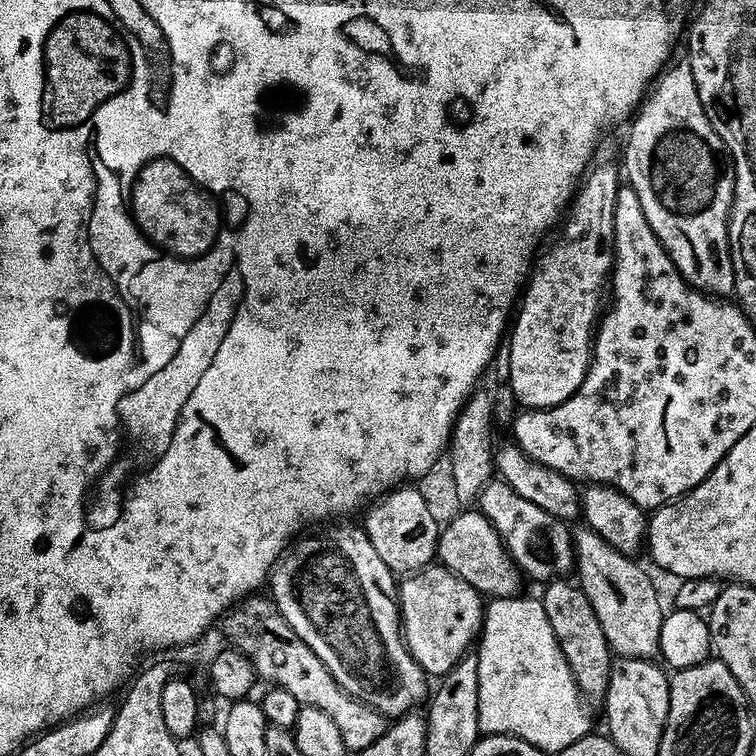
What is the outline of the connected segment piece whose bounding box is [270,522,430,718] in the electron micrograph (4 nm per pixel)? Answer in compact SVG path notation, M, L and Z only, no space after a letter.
M332 522L316 530L321 530L321 532L313 534L312 548L289 547L281 555L280 559L272 565L270 573L272 592L270 591L270 598L276 603L280 616L286 618L286 622L294 630L294 634L298 634L298 638L302 638L302 642L306 642L306 646L310 646L310 650L314 650L314 654L318 654L318 658L322 658L322 662L326 666L326 670L330 670L334 682L338 682L338 686L342 686L342 690L346 690L346 694L350 694L354 699L361 700L366 706L378 710L386 718L407 716L413 710L419 709L416 707L420 703L425 703L426 697L430 692L430 686L428 688L430 677L428 673L422 670L422 666L418 666L418 662L414 662L414 658L410 654L410 650L406 646L402 635L397 577L386 566L386 562L382 562L382 558L378 558L378 550L374 550L374 546L370 546L370 538L365 534L363 527L356 525L355 528L354 525L348 523L352 522Z

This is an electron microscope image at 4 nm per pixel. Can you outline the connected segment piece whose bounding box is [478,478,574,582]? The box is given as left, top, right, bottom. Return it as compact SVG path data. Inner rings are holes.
M493 478L482 489L478 497L478 511L487 518L490 526L494 526L510 558L527 579L529 576L532 580L547 582L567 577L573 571L574 549L569 525L554 518L554 514L546 514L542 506L534 506L534 502L522 498L522 494L514 494L504 480Z

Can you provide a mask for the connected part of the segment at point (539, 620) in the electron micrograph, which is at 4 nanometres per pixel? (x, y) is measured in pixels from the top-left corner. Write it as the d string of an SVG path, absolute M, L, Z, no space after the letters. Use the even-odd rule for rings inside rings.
M525 594L514 596L501 596L487 601L484 609L484 627L478 637L478 726L481 733L486 736L516 736L520 740L530 742L535 748L541 748L546 754L559 754L570 746L570 742L578 742L578 738L589 735L593 731L592 716L588 713L589 705L585 697L580 695L580 687L576 684L574 674L558 646L558 638L554 638L554 630L550 626L550 618L546 618L543 599L536 598L533 602Z

